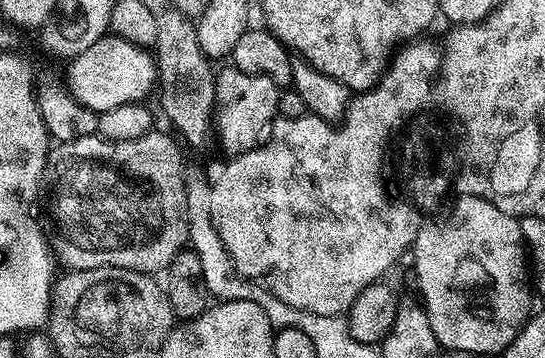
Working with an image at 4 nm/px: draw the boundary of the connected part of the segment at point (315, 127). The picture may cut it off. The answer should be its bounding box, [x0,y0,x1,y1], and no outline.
[210,42,439,316]

